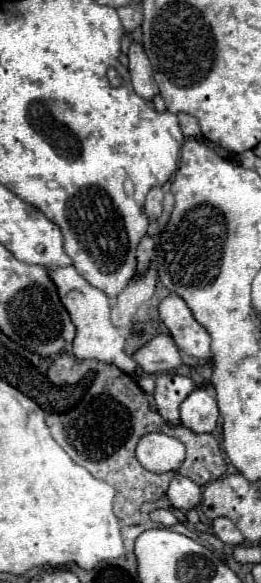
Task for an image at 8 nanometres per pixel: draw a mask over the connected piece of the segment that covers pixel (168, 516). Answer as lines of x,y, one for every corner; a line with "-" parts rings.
154,509
154,511
150,513
150,519
156,521
156,523
162,523
164,527
172,527
172,525
178,521
172,509

